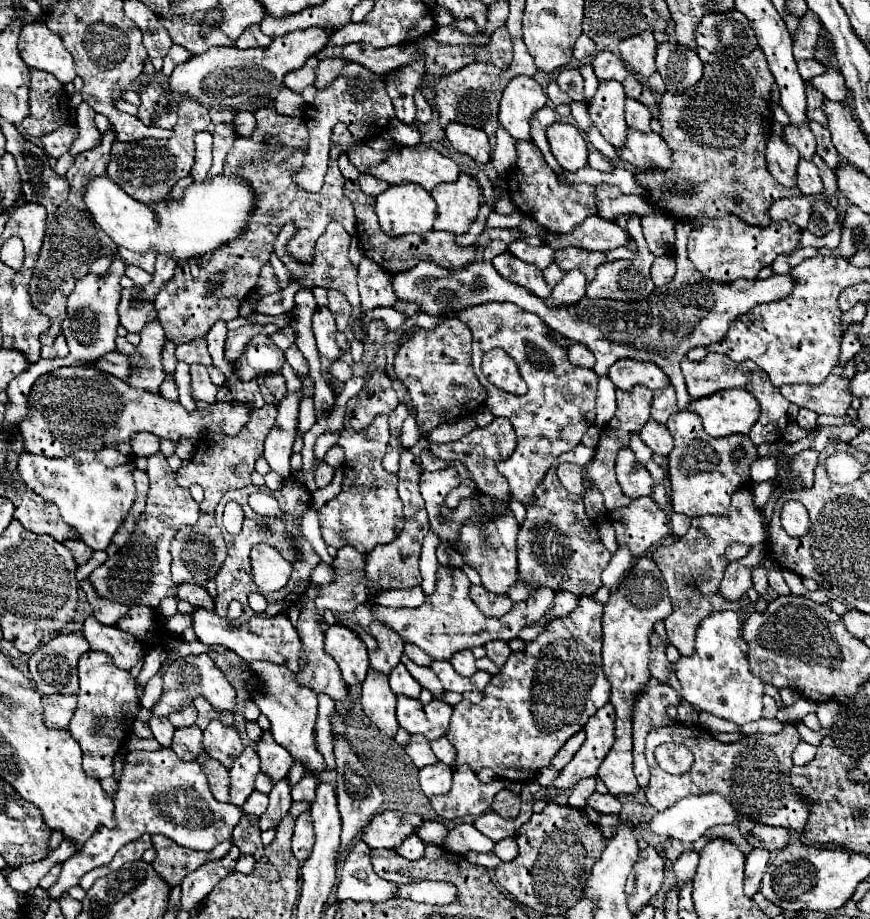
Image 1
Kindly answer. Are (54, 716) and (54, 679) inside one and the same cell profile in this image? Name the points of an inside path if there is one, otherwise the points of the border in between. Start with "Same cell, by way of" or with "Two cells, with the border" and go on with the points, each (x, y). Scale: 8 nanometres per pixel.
Two cells, with the border (44, 697), (46, 695), (54, 693), (77, 695)

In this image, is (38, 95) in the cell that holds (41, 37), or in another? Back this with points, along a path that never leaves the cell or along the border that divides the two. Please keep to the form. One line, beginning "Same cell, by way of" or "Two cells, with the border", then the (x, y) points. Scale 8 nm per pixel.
Two cells, with the border (30, 69), (36, 68), (37, 70), (48, 72), (64, 85)

